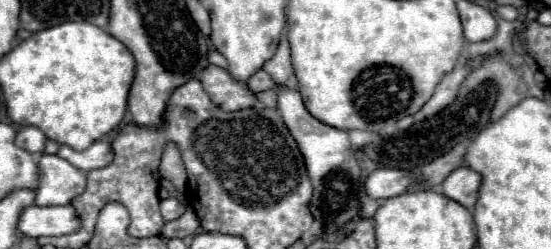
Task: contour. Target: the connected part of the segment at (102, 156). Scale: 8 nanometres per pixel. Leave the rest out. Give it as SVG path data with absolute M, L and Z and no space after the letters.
M94 141L88 149L84 151L74 151L68 145L60 145L58 155L66 161L70 161L74 167L82 169L82 171L92 171L92 169L102 169L106 165L110 165L110 161L114 159L110 143L108 141Z

